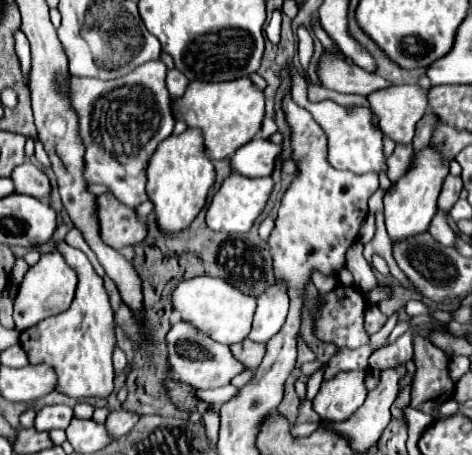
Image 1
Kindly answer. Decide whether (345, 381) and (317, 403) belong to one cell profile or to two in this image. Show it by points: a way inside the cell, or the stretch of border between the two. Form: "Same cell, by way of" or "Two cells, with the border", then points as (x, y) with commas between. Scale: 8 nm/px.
Same cell, by way of (335, 397)

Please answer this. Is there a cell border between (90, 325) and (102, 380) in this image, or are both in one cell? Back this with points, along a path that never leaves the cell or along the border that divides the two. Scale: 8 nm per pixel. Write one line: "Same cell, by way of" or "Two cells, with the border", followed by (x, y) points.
Same cell, by way of (90, 352)

